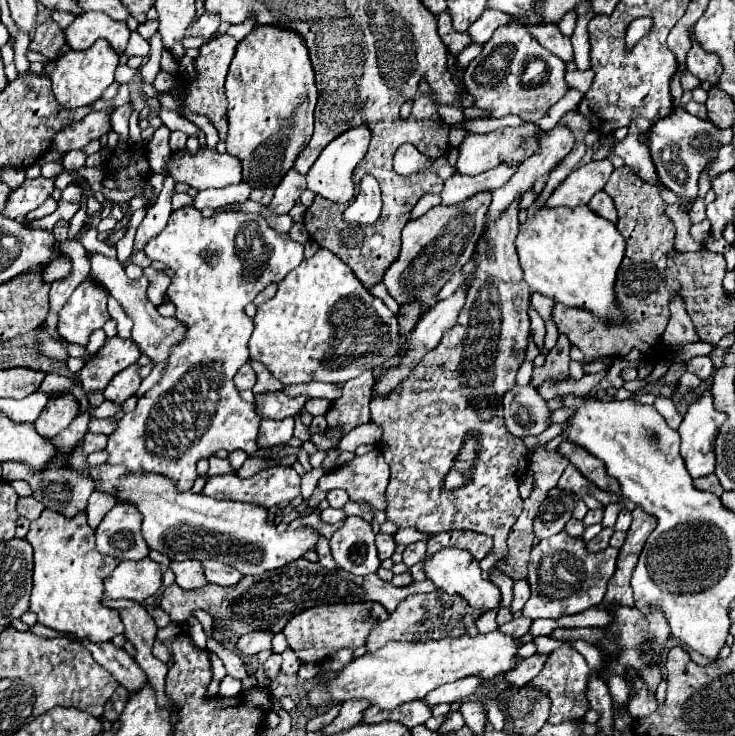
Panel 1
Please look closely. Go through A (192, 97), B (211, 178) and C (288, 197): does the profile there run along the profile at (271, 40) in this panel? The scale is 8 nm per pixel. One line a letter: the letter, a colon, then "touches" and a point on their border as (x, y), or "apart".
A: touches (225, 93)
B: touches (240, 162)
C: touches (283, 176)

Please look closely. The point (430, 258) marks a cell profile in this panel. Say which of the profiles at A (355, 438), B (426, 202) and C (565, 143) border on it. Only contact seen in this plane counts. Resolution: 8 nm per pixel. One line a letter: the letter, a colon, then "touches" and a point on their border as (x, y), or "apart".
A: apart
B: touches (424, 212)
C: touches (487, 208)

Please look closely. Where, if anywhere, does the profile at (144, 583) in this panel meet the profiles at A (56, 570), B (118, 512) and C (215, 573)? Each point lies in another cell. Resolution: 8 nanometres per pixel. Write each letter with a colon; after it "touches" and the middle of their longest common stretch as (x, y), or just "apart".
A: touches (107, 576)
B: touches (132, 560)
C: apart

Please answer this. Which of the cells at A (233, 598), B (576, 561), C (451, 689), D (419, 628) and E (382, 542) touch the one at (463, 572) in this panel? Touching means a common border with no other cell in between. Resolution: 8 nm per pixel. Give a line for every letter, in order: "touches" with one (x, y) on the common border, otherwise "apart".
A: touches (432, 582)
B: apart
C: apart
D: touches (462, 599)
E: apart

